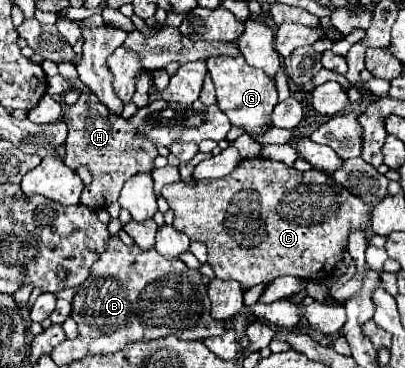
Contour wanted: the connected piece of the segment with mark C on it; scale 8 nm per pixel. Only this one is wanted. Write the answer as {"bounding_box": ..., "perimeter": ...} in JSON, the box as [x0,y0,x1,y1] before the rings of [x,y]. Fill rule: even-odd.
{"bounding_box":[161,157,369,293],"perimeter":[[[263,157],[243,159],[221,179],[199,179],[195,185],[185,181],[165,185],[161,195],[175,211],[175,229],[185,233],[191,241],[203,241],[207,245],[209,265],[215,277],[239,281],[243,293],[259,283],[271,283],[281,275],[293,275],[305,281],[331,277],[337,261],[347,251],[349,231],[365,231],[369,223],[369,207],[323,171],[309,169],[301,173],[285,163]]]}

